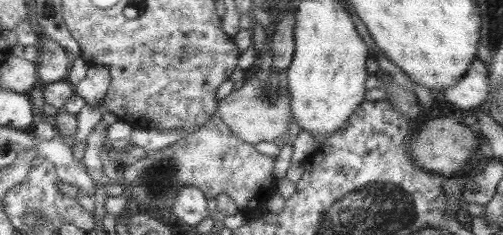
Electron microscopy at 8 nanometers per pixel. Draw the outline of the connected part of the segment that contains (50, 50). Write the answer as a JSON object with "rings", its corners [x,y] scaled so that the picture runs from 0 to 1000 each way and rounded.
{"rings":[[[83,162],[76,187],[74,332],[95,353],[127,345],[143,272],[135,230],[111,179]]]}

